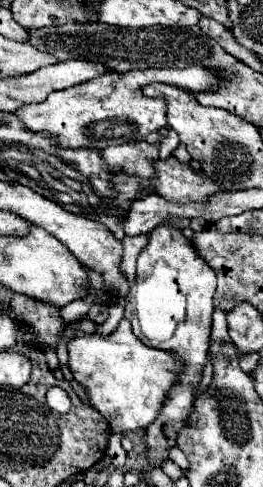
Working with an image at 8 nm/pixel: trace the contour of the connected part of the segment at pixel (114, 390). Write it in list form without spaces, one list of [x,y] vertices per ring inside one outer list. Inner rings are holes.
[[[121,319],[119,327],[107,337],[101,337],[97,333],[79,333],[75,341],[67,345],[67,349],[69,367],[75,381],[87,387],[91,405],[111,425],[106,454],[112,465],[122,471],[127,459],[127,453],[121,444],[123,433],[137,427],[149,427],[157,419],[163,401],[169,397],[169,389],[173,389],[173,385],[181,379],[181,357],[175,353],[165,353],[163,349],[145,347],[143,341],[135,337],[127,319]]]

